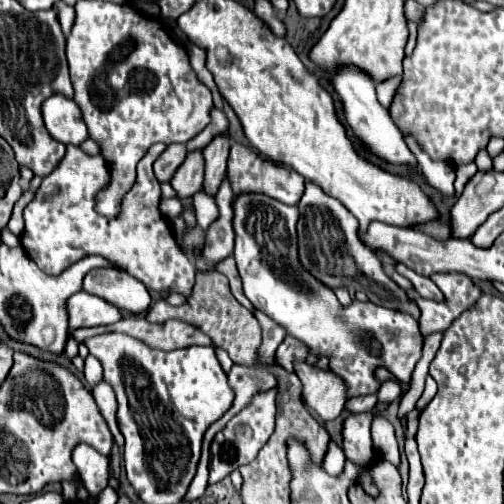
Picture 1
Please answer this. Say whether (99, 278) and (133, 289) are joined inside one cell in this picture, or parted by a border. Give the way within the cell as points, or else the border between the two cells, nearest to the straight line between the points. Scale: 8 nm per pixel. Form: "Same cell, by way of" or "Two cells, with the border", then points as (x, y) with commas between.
Same cell, by way of (116, 284)

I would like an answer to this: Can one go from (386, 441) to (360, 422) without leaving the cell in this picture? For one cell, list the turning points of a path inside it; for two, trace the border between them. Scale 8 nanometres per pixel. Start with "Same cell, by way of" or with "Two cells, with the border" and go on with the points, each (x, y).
Two cells, with the border (381, 415), (378, 415), (373, 419), (371, 433), (374, 441), (374, 446), (378, 449), (380, 456), (382, 456), (382, 460)

